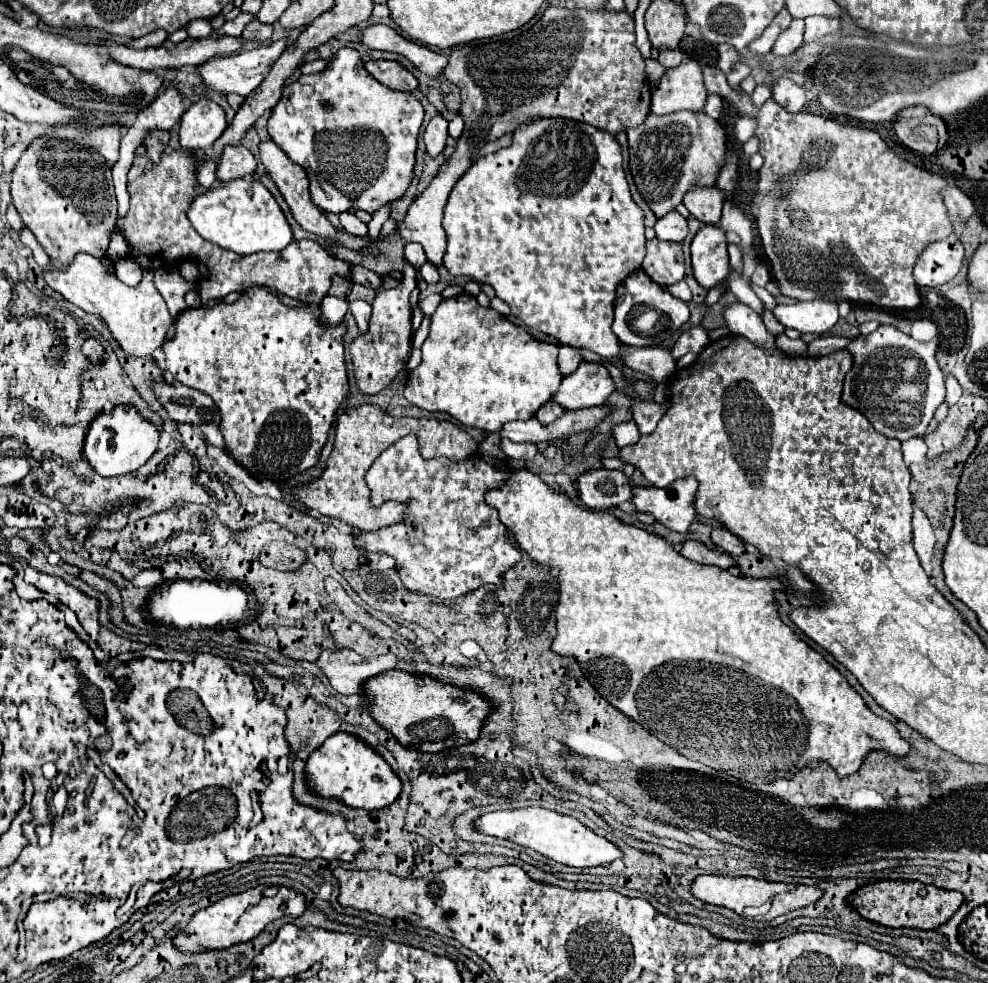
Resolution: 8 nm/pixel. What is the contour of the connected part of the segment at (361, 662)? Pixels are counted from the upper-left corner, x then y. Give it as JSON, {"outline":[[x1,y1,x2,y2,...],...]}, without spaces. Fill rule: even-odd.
{"outline":[[338,649,338,651,324,651,316,659,316,665,320,667,322,675,328,679,330,687,340,695,354,695,360,693,362,685,388,669,396,667,394,655,382,655,382,657,362,657,350,649]]}

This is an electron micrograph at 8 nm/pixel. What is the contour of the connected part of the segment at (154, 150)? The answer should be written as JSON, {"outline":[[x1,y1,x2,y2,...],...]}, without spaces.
{"outline":[[156,129,156,131,148,131,146,137,144,137,144,145,146,145,146,151,148,151,148,159,150,161,160,161,164,149,168,147,168,141,170,141,170,131,162,131,162,129]]}

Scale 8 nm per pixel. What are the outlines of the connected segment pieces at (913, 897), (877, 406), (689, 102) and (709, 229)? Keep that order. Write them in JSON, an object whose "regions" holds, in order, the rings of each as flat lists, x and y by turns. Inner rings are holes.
{"regions":[[[876,881,876,883,868,883,862,885,860,889,856,889,856,893,852,893,852,897,848,897,848,905,852,909,856,909,864,919,884,925,884,927,914,927,914,929,938,929,940,925,944,925,962,905,964,897,958,891,946,891,946,889,938,889,932,885,922,885,918,881],[920,889,926,889,924,895,918,895]],[[888,325,878,327,870,335,854,337,846,345,846,351,850,351,854,363,852,363,852,369,846,373,842,401,848,407,854,407,862,415,866,415,866,419,874,425,874,429,886,437,894,437,898,441,906,441,910,437,922,437,926,433,928,423,934,417,934,411,944,403,944,397,946,397,944,373,936,363,936,347,938,347,938,339,922,343,902,333,900,329,888,327]],[[686,61,676,69,668,69,652,93,650,113,668,115,674,111,702,111,706,103,706,87,698,61]],[[704,225,698,235,692,241,692,267,694,267,694,277,704,289,712,287,728,287,728,277,730,277,730,265,728,265,728,251,726,251,726,237,724,231,718,229,716,225]]]}

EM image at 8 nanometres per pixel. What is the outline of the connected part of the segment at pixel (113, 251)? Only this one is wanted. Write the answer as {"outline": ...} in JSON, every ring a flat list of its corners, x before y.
{"outline":[[117,233,110,241,107,255,113,260,126,258,129,255,130,246,120,233]]}

